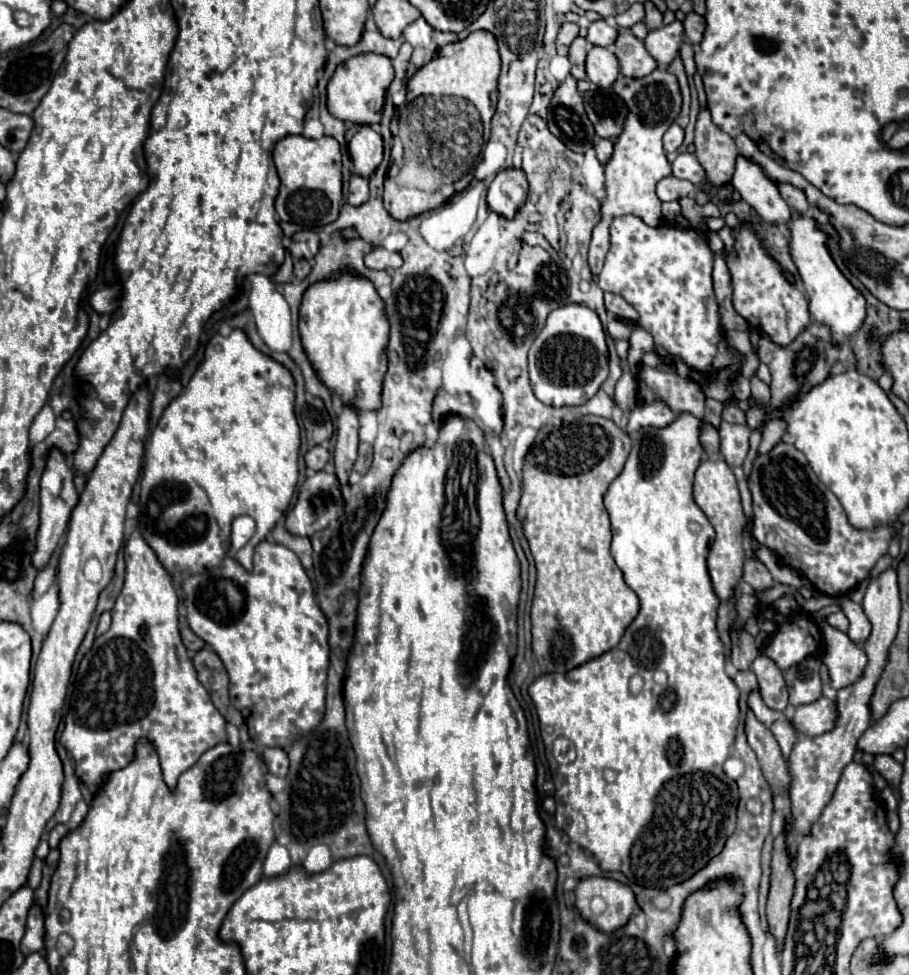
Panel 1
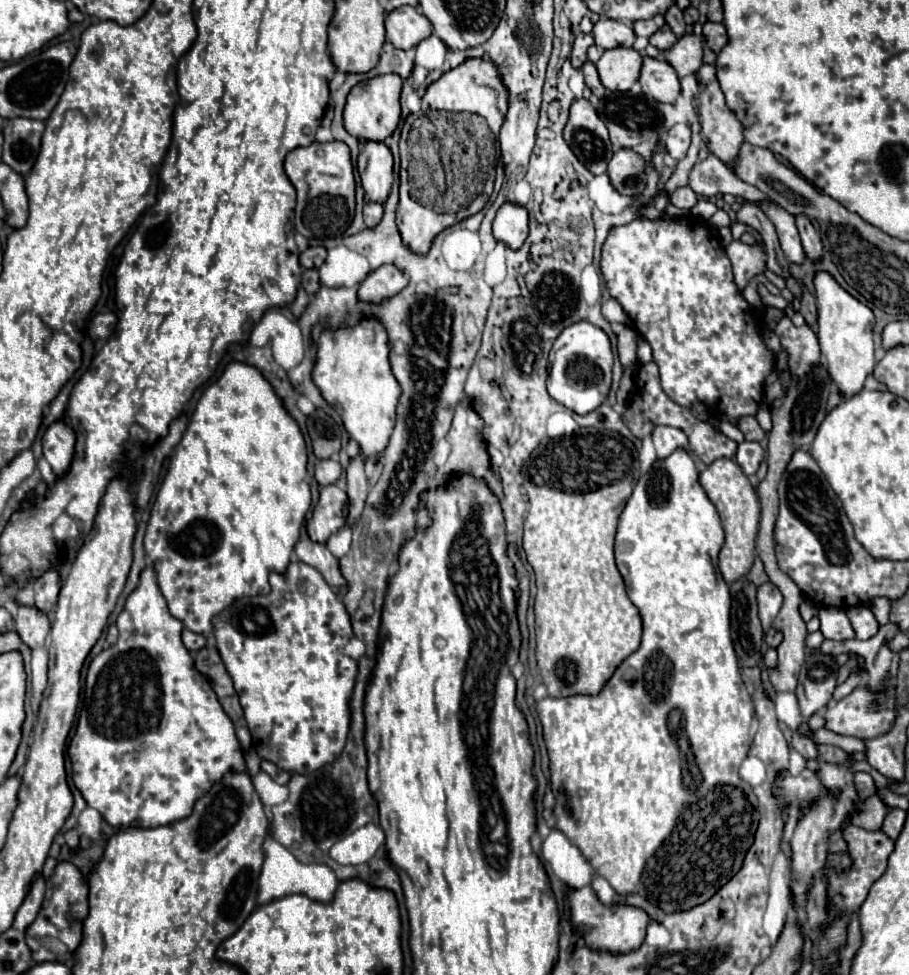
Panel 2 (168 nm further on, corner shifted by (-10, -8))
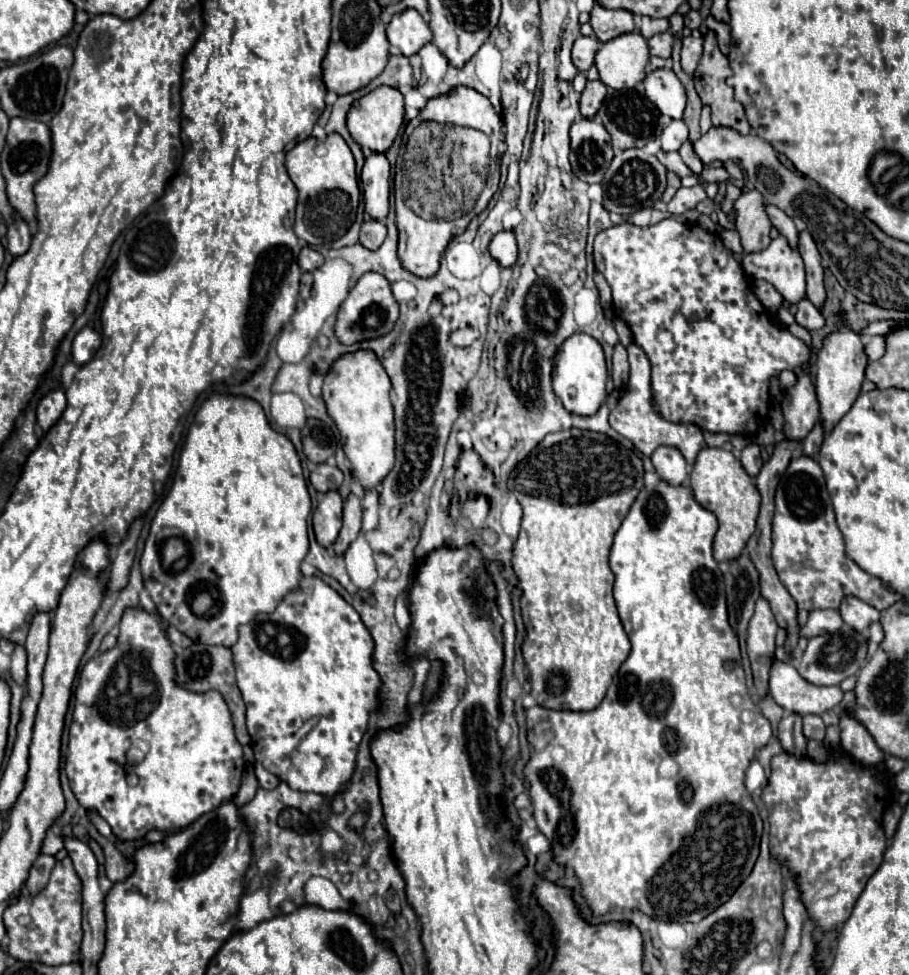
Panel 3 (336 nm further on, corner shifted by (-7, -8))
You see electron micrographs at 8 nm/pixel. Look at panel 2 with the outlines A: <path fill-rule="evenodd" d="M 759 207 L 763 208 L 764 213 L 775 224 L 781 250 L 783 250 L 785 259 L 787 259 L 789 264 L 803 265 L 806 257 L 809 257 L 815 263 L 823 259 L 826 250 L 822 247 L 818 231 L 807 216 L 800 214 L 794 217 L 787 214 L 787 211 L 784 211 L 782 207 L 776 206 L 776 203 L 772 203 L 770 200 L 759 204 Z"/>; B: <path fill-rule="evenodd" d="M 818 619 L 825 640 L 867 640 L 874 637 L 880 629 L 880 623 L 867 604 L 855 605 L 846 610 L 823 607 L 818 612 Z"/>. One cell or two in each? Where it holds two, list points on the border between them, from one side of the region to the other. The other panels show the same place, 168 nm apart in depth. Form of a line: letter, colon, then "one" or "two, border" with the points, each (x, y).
A: two, border (795, 217), (794, 222), (806, 256)
B: two, border (846, 610), (846, 617), (856, 637)

